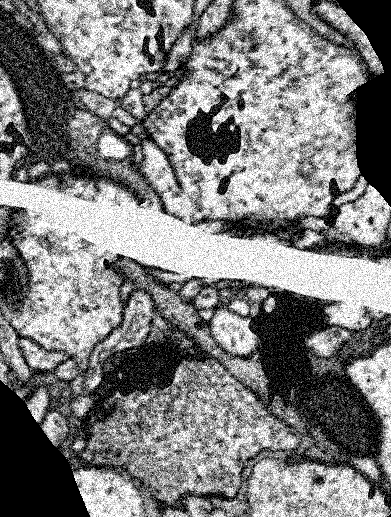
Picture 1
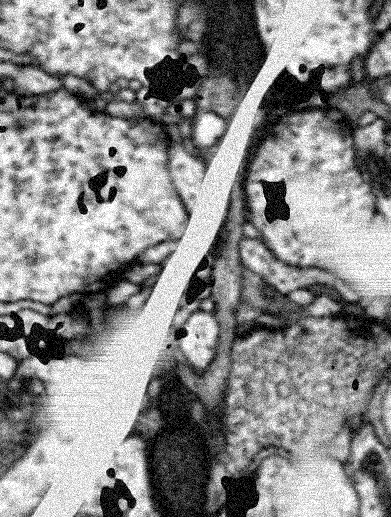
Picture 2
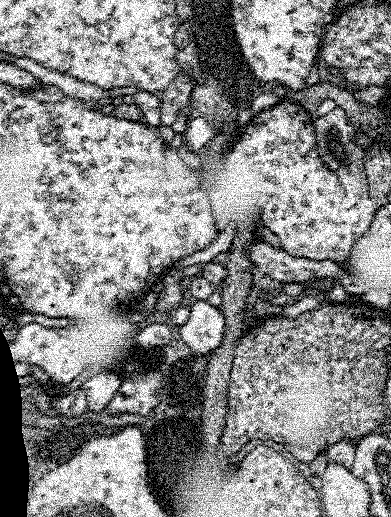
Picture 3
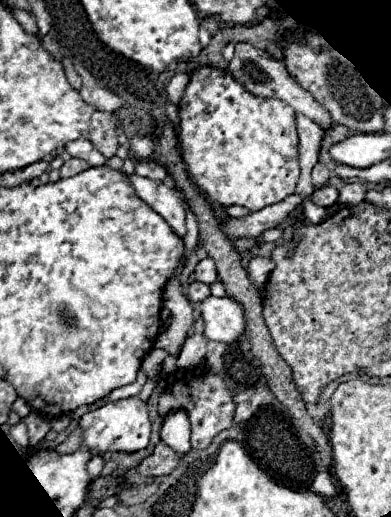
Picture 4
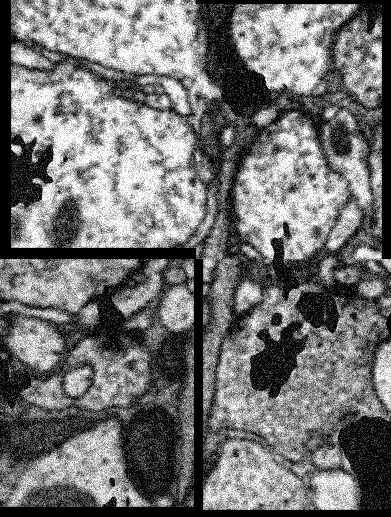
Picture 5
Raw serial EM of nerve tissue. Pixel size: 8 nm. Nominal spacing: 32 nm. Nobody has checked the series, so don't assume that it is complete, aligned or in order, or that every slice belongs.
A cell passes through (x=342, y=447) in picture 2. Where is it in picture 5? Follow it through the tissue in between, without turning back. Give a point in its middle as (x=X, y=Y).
(x=327, y=456)

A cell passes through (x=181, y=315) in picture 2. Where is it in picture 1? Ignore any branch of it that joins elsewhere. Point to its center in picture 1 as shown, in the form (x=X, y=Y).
(x=238, y=308)

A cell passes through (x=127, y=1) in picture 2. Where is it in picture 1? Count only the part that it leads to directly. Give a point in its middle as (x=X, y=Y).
(x=110, y=0)

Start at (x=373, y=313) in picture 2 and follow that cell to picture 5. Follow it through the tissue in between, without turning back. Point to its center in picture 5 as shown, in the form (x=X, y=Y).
(x=371, y=290)

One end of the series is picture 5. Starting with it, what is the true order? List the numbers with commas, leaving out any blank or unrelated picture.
5, 4, 3, 1, 2

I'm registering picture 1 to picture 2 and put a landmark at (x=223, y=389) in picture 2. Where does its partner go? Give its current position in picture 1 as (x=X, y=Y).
(x=250, y=385)

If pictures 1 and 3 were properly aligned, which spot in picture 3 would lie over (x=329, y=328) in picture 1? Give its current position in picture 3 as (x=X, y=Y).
(x=126, y=387)

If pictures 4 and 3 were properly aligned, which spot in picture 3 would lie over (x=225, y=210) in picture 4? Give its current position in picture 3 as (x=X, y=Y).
(x=267, y=238)

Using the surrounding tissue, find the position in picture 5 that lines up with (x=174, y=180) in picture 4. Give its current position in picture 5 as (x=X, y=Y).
(x=213, y=185)

